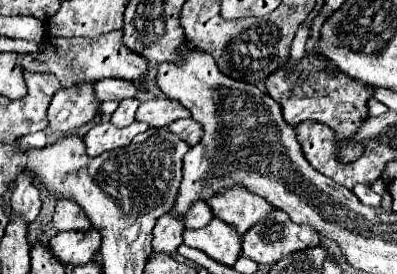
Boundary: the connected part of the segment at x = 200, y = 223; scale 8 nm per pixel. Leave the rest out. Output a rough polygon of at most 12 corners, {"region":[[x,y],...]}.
{"region":[[204,201],[182,215],[186,229],[208,225],[212,211]]}

